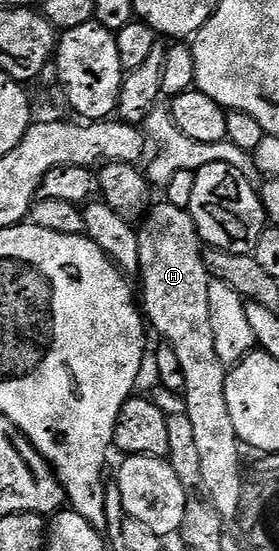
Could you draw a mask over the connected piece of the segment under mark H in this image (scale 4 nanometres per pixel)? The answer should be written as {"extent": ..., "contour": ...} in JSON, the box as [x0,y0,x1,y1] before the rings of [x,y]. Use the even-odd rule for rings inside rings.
{"extent":[137,202,245,522],"contour":[[[162,202],[160,204],[155,203],[146,214],[146,217],[141,221],[137,232],[139,234],[138,242],[138,252],[139,252],[139,275],[142,278],[142,294],[140,293],[140,298],[142,301],[142,310],[149,322],[149,325],[162,336],[160,337],[165,343],[169,344],[172,350],[176,353],[178,357],[178,362],[182,365],[182,372],[185,375],[186,386],[183,390],[183,396],[187,402],[187,410],[185,416],[190,418],[190,422],[193,423],[193,433],[194,439],[197,445],[198,458],[201,460],[201,472],[202,480],[204,484],[205,493],[208,499],[211,501],[215,509],[218,510],[220,519],[225,522],[234,522],[239,519],[240,506],[241,506],[241,494],[244,492],[245,481],[242,478],[242,472],[240,470],[240,456],[238,450],[240,450],[240,443],[237,438],[237,432],[234,430],[234,422],[231,421],[230,410],[226,407],[226,392],[225,392],[225,378],[227,376],[228,370],[225,364],[218,358],[218,352],[214,345],[214,330],[210,321],[210,304],[209,304],[209,286],[211,284],[211,276],[208,275],[206,270],[204,256],[202,251],[202,241],[198,235],[198,230],[195,226],[195,222],[189,211],[185,207],[178,207],[174,204],[168,202]]]}

